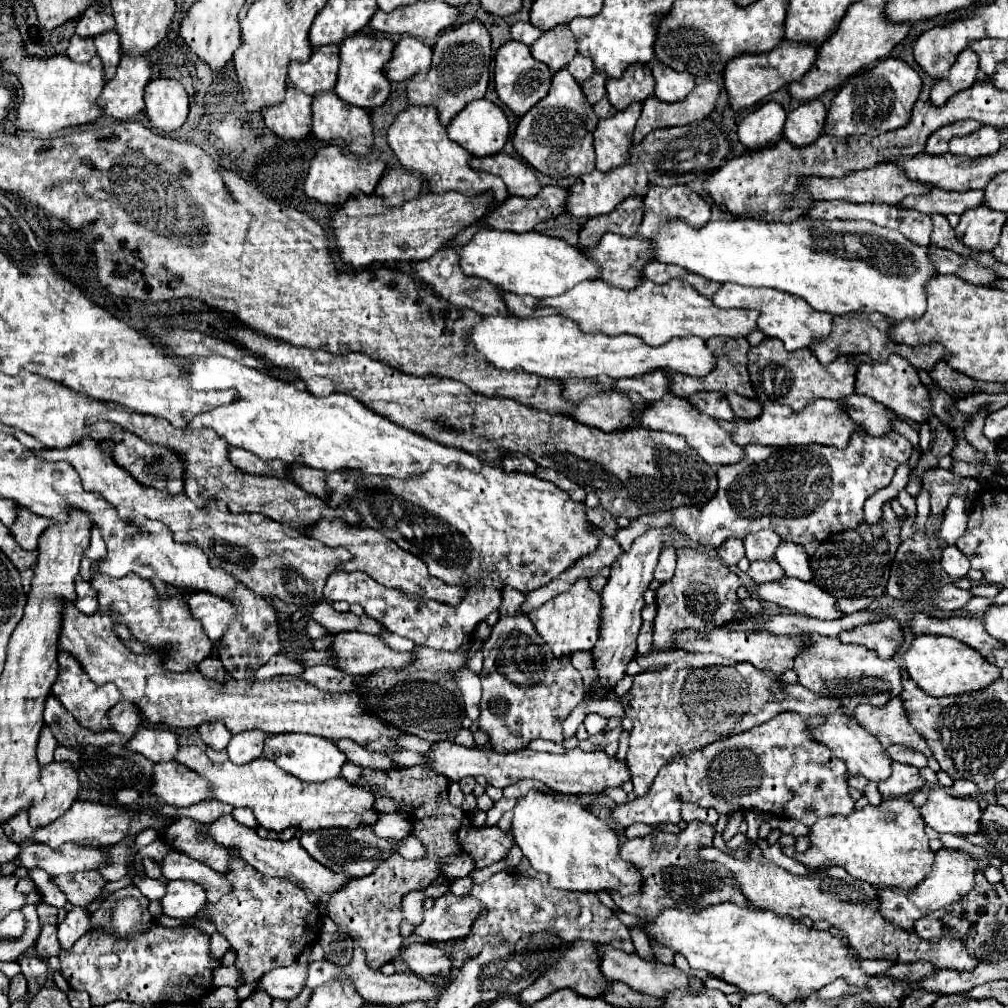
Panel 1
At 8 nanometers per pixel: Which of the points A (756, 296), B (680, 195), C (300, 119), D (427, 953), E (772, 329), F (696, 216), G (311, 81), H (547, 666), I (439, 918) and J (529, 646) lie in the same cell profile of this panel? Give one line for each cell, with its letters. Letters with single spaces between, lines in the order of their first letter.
A E
B F
C
D
G
H J
I

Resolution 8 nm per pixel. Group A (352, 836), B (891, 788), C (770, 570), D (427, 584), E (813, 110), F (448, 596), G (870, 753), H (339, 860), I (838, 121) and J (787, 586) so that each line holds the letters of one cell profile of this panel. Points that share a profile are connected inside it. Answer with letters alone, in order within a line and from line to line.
A H
B
C
D F
E
G
I
J

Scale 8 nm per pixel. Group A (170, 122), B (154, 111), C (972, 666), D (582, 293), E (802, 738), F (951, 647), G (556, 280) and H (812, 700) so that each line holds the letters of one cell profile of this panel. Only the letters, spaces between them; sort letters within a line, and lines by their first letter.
A B
C F
D
E
G
H

